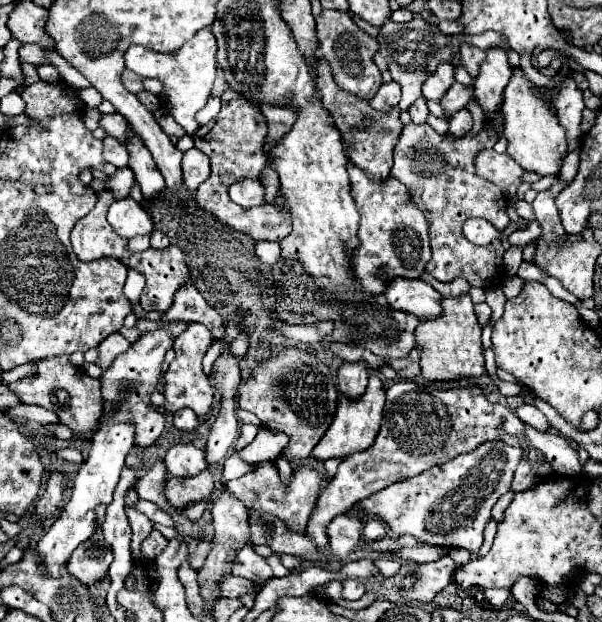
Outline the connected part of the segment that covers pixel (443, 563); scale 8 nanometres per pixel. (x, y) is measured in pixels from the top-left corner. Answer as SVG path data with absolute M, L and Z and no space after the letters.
M445 555L433 563L423 563L417 567L417 583L409 591L401 591L407 601L431 601L441 589L445 589L453 581L453 573L457 571L457 563Z

